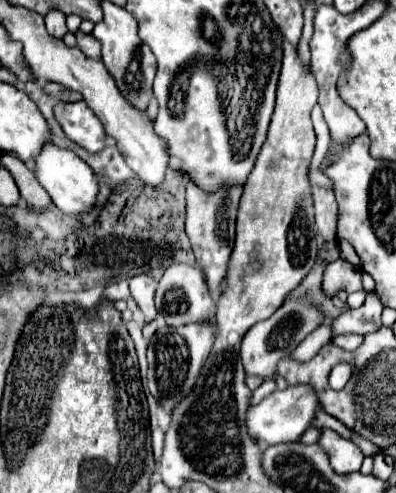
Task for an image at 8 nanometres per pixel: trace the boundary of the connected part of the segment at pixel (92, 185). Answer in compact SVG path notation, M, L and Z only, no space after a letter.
M56 144L44 146L42 154L36 158L36 176L38 182L44 186L44 190L50 194L52 202L64 212L72 216L82 216L94 210L96 198L98 198L98 178L92 172L92 168L80 160L72 150L58 148Z

